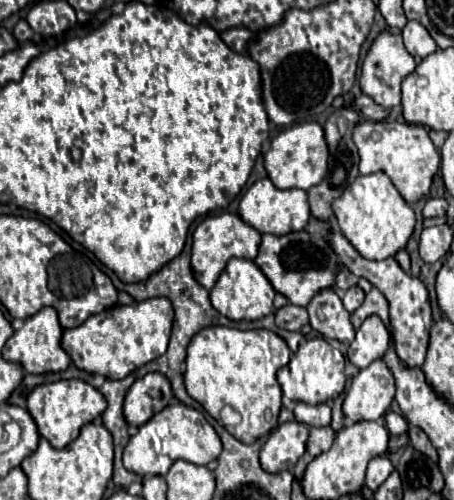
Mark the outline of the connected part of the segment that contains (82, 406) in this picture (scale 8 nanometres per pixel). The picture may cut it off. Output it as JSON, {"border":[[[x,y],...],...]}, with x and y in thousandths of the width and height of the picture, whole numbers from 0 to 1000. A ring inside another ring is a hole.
{"border":[[[176,758],[84,770],[62,790],[62,822],[79,842],[88,870],[106,878],[123,898],[137,898],[159,886],[172,874],[181,850],[203,846],[216,830],[225,830],[225,818],[233,818],[233,798],[225,794],[225,786],[216,786],[211,774]]]}

